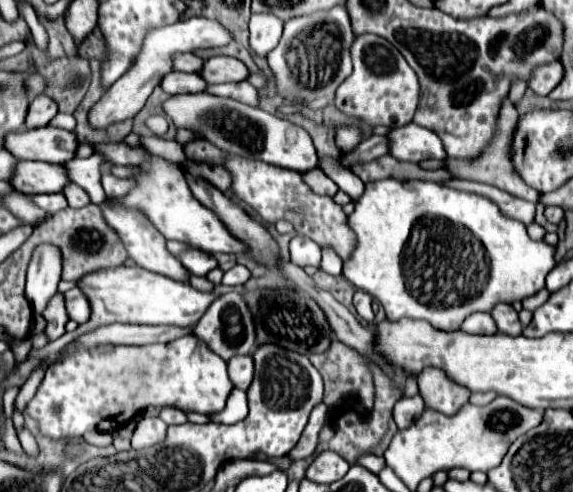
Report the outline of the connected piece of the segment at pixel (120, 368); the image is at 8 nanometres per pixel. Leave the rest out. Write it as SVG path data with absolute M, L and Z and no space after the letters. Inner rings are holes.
M185 335L181 339L175 339L171 343L157 343L157 345L145 345L145 347L125 347L125 345L99 345L99 347L93 347L93 349L85 349L85 347L77 347L77 349L71 349L63 355L59 355L59 359L47 369L45 373L45 379L43 383L39 385L35 397L29 401L27 409L29 413L39 421L39 427L41 427L41 433L43 435L49 435L49 437L71 437L71 435L83 435L85 431L115 431L115 429L121 429L127 419L133 419L135 415L139 415L143 409L147 407L169 407L169 405L175 405L179 409L187 409L187 411L195 411L195 413L203 413L203 415L211 415L211 413L217 413L225 407L225 401L231 393L233 385L231 385L231 379L227 377L227 363L215 355L207 345L205 341L201 341L199 337L195 335Z

